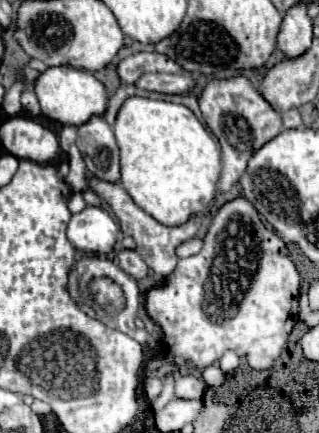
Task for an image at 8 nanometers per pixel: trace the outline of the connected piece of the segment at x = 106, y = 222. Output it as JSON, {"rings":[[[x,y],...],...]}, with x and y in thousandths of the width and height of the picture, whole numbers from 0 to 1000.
{"rings":[[[270,476],[257,490],[226,494],[207,545],[257,582],[339,587],[364,564],[370,517],[326,480]]]}

